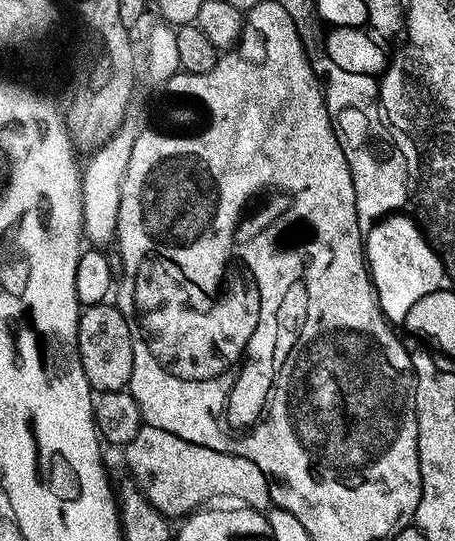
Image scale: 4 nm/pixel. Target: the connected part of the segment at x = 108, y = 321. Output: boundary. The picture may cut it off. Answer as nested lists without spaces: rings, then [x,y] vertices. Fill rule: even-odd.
[[[111,302],[89,304],[81,310],[78,325],[79,359],[93,392],[104,394],[127,388],[133,375],[133,338],[120,308]]]

